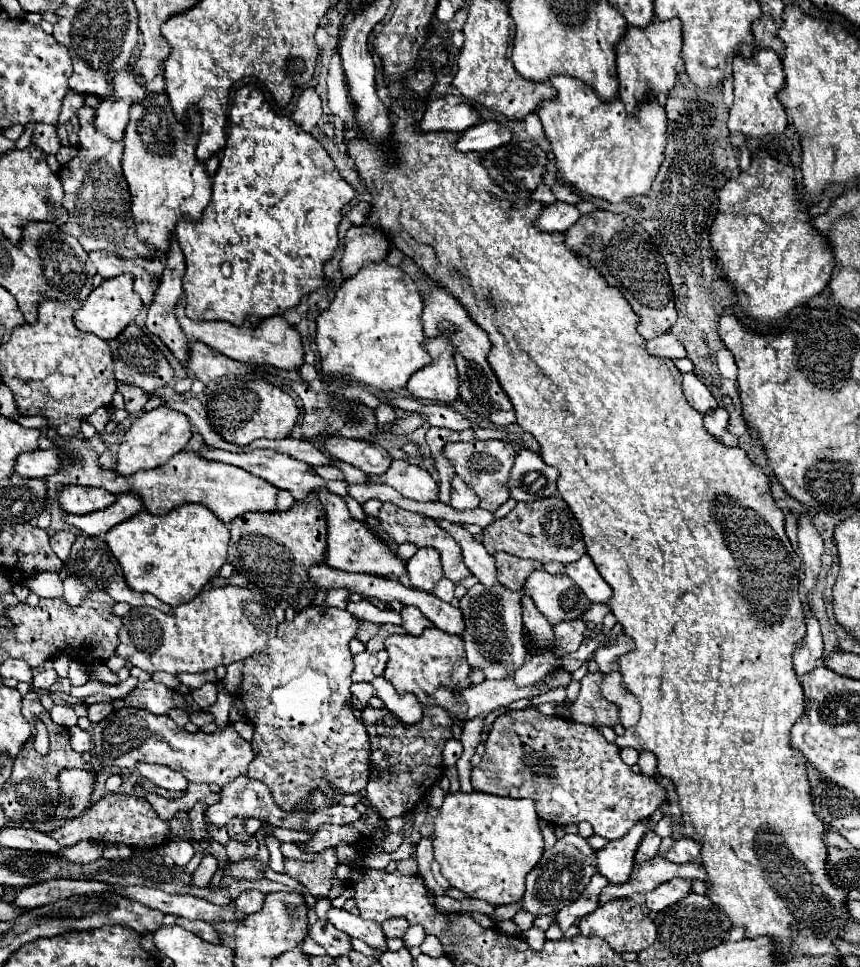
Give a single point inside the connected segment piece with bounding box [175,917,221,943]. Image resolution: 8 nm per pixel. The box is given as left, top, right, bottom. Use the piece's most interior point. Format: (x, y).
(204, 930)

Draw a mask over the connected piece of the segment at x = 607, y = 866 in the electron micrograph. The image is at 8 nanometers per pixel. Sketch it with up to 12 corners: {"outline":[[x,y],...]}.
{"outline":[[651,827],[633,829],[597,851],[599,873],[609,883],[625,883],[633,853]]}

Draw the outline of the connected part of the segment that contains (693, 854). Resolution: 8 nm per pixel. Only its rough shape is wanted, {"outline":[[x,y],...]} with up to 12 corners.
{"outline":[[689,837],[673,841],[665,857],[673,863],[697,861],[701,845]]}

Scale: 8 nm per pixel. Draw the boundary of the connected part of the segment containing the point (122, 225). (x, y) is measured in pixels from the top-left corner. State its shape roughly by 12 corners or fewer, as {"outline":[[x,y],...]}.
{"outline":[[79,107],[61,167],[65,233],[85,251],[149,257],[129,213],[123,143]]}

